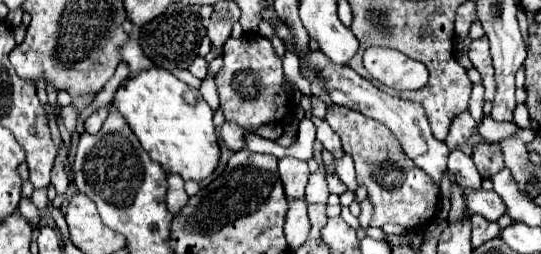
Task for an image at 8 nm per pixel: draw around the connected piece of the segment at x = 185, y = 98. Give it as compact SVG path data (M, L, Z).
M153 68L129 76L123 88L115 92L113 106L127 118L151 160L159 162L167 174L179 174L183 180L201 182L215 172L221 150L213 126L213 110L199 90L177 80L169 70Z

